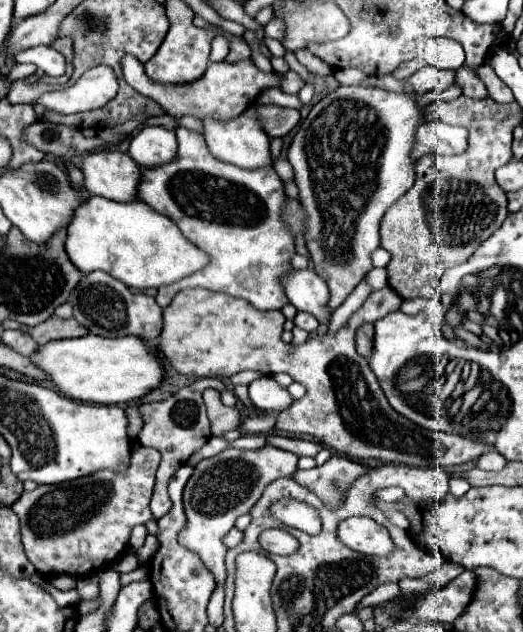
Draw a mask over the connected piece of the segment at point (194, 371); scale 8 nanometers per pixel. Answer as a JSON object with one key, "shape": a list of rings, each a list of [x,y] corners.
{"shape":[[[389,286],[383,290],[371,292],[369,298],[363,302],[363,306],[349,318],[349,322],[337,332],[337,334],[323,334],[313,336],[301,346],[291,346],[281,340],[285,316],[279,310],[261,312],[255,306],[251,306],[247,300],[233,298],[223,292],[213,292],[205,288],[189,288],[179,292],[167,308],[163,308],[163,332],[159,336],[159,348],[163,356],[173,364],[173,368],[179,374],[195,376],[195,378],[231,378],[233,374],[241,370],[257,370],[265,375],[279,373],[289,374],[295,382],[301,382],[307,388],[307,394],[301,398],[301,402],[291,404],[291,408],[283,410],[277,416],[277,428],[293,434],[311,434],[321,444],[331,446],[333,450],[359,460],[381,460],[391,464],[407,464],[407,466],[459,466],[467,462],[475,462],[479,456],[493,452],[493,446],[487,446],[485,442],[477,442],[469,436],[457,436],[457,434],[445,434],[445,432],[433,432],[427,428],[421,428],[401,414],[397,414],[389,404],[387,398],[369,368],[367,360],[357,354],[355,350],[355,330],[365,322],[375,322],[375,318],[383,318],[393,310],[399,310],[401,298],[399,294],[393,294]]]}

